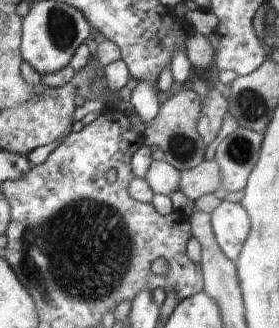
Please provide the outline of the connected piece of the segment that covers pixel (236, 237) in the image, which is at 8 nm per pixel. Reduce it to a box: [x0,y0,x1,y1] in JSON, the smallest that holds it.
[210,200,252,263]

